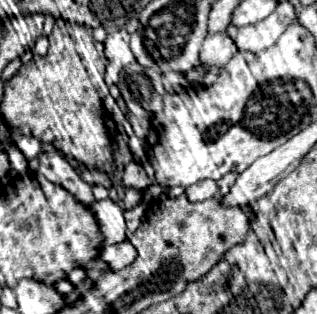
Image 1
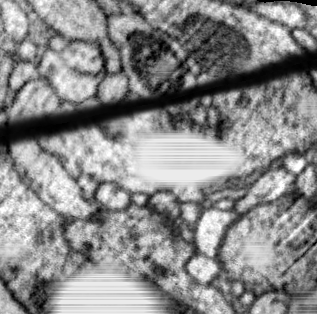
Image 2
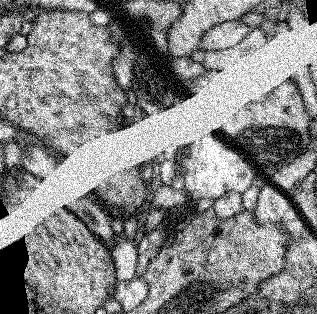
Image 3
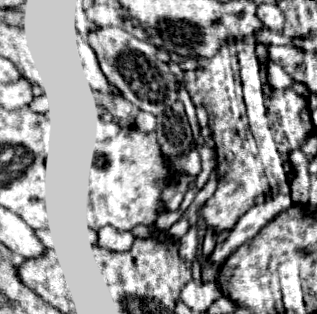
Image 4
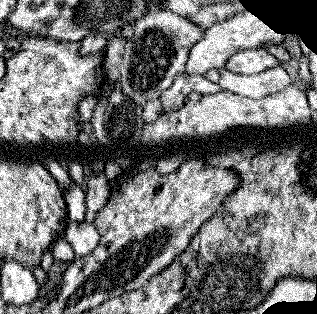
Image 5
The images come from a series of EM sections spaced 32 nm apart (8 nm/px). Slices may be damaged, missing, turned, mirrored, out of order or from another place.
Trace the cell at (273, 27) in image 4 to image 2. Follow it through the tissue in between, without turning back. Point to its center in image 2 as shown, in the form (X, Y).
(306, 42)

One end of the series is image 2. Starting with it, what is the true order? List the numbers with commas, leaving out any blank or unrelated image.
2, 1, 3, 5, 4

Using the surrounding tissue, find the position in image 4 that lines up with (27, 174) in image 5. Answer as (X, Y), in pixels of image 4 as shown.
(263, 251)

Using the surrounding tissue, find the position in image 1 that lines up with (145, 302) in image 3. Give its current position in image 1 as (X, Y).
(137, 263)

